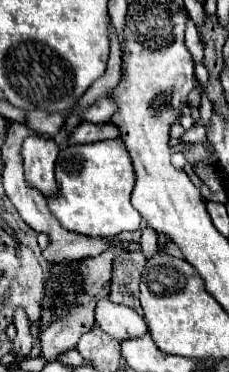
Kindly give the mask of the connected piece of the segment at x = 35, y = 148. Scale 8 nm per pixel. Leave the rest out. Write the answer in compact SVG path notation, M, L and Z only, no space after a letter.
M28 135L22 143L22 161L24 177L44 195L56 193L54 163L58 157L58 143L54 139L44 139L40 135Z

